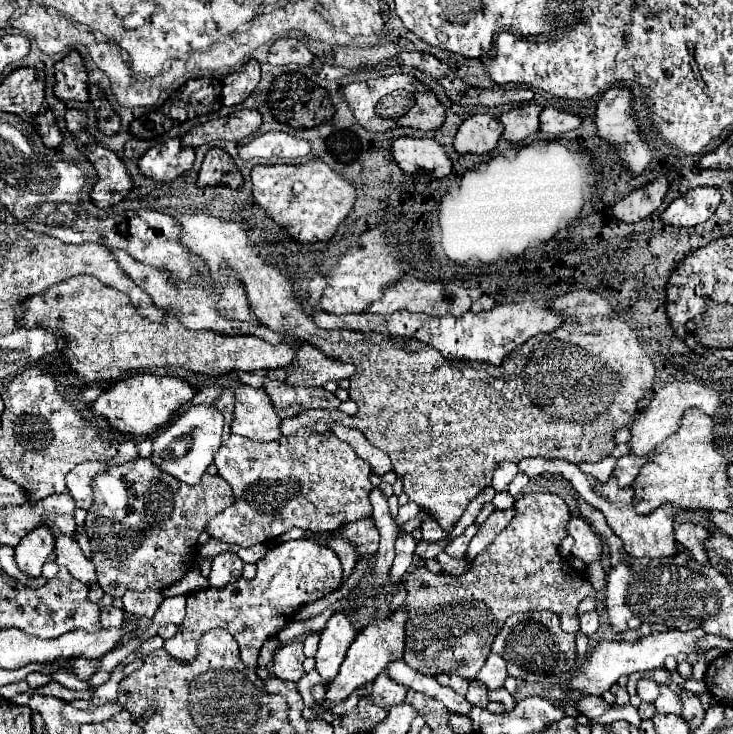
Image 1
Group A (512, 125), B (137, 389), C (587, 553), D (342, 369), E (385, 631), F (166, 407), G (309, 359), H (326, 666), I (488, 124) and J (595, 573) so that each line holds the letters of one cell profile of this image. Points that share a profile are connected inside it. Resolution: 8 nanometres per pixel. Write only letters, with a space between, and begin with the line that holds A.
A
B F
C
D G
E
H
I
J

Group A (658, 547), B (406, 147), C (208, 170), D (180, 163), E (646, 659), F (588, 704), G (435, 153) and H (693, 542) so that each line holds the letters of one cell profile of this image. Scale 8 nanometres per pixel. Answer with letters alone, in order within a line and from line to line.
A
B G
C
D
E
F
H

